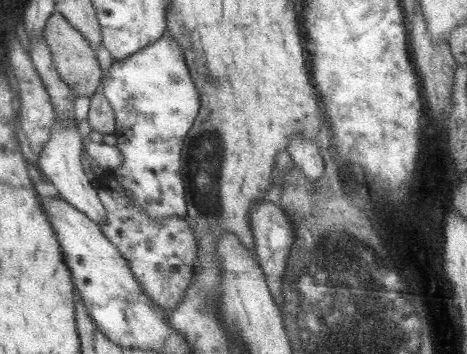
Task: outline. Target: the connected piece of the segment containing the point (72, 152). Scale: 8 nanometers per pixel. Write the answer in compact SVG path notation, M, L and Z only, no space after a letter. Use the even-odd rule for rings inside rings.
M56 119L52 139L41 155L36 170L48 175L49 181L60 191L59 195L101 226L101 223L106 220L106 208L99 198L98 190L92 186L92 181L88 179L82 168L80 160L84 153L84 139L78 132L78 124L79 122L74 120Z

